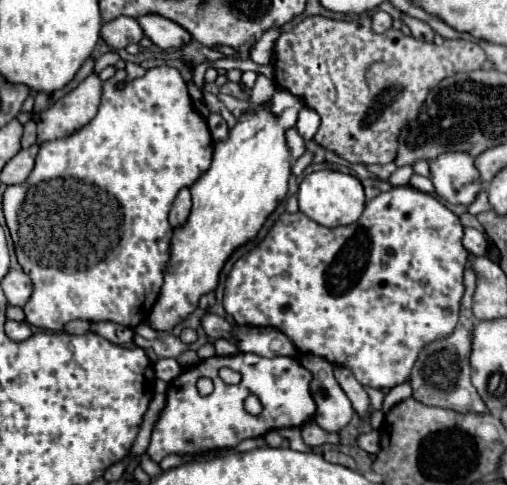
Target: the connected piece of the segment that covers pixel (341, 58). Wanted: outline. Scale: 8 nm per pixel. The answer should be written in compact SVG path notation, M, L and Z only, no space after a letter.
M306 16L294 28L284 30L274 46L276 54L276 84L300 96L308 108L316 110L322 124L314 140L336 152L348 162L360 164L388 164L396 158L400 130L418 116L428 92L442 80L456 72L478 70L486 62L484 50L470 40L444 40L436 46L414 36L404 36L400 30L386 30L384 34L372 32L372 20L332 20L324 16Z

